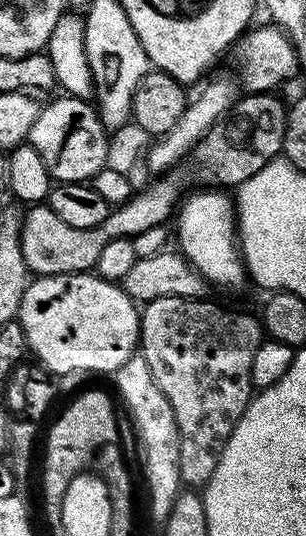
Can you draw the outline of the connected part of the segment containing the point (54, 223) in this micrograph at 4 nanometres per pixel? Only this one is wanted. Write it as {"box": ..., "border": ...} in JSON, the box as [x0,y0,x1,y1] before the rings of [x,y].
{"box":[20,92,288,276],"border":[[[248,92],[237,98],[226,117],[197,139],[190,151],[192,163],[189,166],[177,164],[153,177],[156,179],[145,190],[137,189],[121,206],[109,209],[106,220],[94,228],[74,228],[65,224],[46,204],[29,205],[20,222],[22,260],[26,260],[29,271],[36,276],[91,271],[110,240],[133,239],[147,230],[163,227],[163,222],[177,213],[191,182],[201,178],[204,181],[201,183],[208,188],[235,188],[250,180],[254,172],[262,172],[266,164],[281,157],[284,148],[288,111],[276,96],[272,92]]]}

